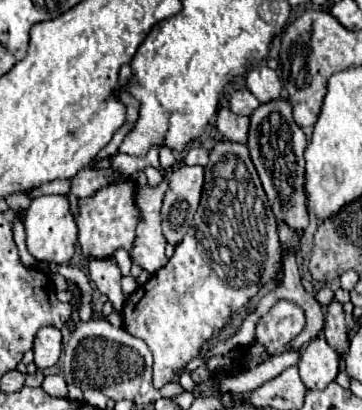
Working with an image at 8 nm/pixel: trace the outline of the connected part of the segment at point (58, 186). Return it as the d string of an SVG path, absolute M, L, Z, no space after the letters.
M62 179L62 181L52 181L52 183L44 183L40 187L36 187L34 191L28 193L30 199L38 197L38 195L50 195L50 193L60 193L60 195L66 195L70 193L70 181L72 179Z

